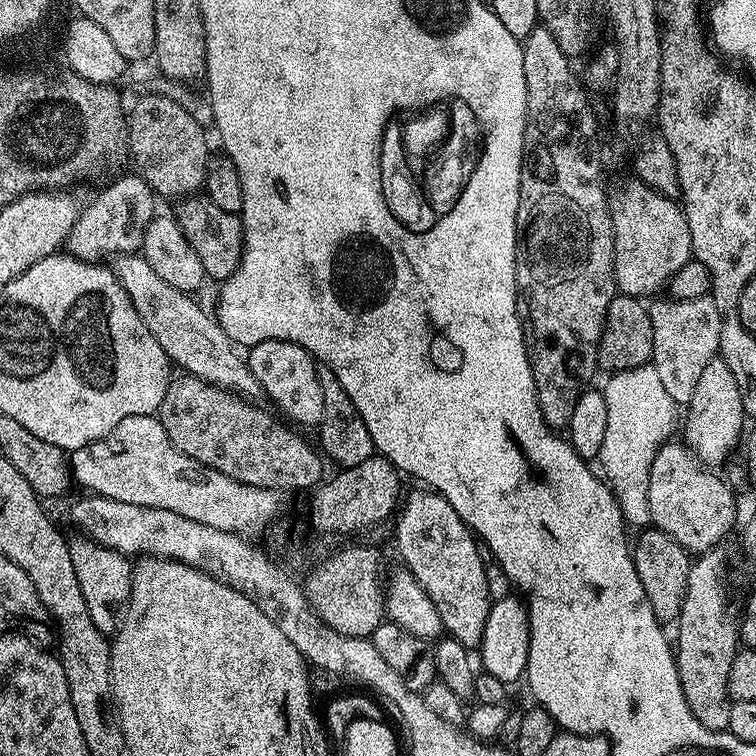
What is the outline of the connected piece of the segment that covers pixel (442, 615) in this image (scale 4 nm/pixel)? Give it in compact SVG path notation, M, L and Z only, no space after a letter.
M435 490L420 491L424 492L405 495L395 513L396 548L404 559L403 567L411 572L422 590L430 594L430 602L434 602L438 610L441 629L467 650L475 649L493 601L493 597L488 596L485 557L476 537L462 522L454 506Z

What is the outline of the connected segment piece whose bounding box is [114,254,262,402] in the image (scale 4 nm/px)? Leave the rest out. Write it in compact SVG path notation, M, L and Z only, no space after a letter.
M121 254L115 257L114 271L116 280L122 290L126 290L134 310L138 310L138 318L142 318L146 330L154 334L158 346L162 346L169 361L181 373L197 376L199 380L219 388L227 388L237 396L253 402L261 399L260 384L249 370L247 359L241 355L237 345L233 344L226 330L222 330L220 321L209 309L207 312L189 293L174 290L170 282L165 282L155 273L142 254Z

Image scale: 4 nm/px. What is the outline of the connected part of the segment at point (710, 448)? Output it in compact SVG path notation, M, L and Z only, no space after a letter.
M715 358L706 364L706 368L699 375L698 384L694 386L694 396L690 398L686 405L688 417L683 417L682 432L684 428L683 443L691 448L692 453L705 466L716 466L712 464L720 464L728 455L731 454L742 440L742 433L745 431L746 413L742 406L742 394L738 394L738 385L734 383L734 374L730 374L730 366L726 366L726 362L722 359Z

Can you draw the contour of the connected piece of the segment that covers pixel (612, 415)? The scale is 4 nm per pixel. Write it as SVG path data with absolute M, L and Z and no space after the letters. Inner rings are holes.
M652 362L611 373L602 385L606 398L606 438L602 438L602 450L598 468L603 479L616 496L624 515L625 525L636 530L651 525L650 518L650 466L654 454L669 443L672 431L677 431L678 405L666 394L661 377ZM633 524L633 525L632 525Z

